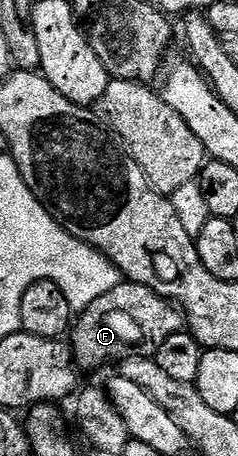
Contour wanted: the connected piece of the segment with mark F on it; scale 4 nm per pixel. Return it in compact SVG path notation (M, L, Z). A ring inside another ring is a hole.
M122 280L112 292L104 292L100 300L92 300L89 308L77 315L72 326L74 361L86 371L98 370L109 362L121 364L126 358L154 358L170 334L183 330L184 314L177 305L144 284Z

